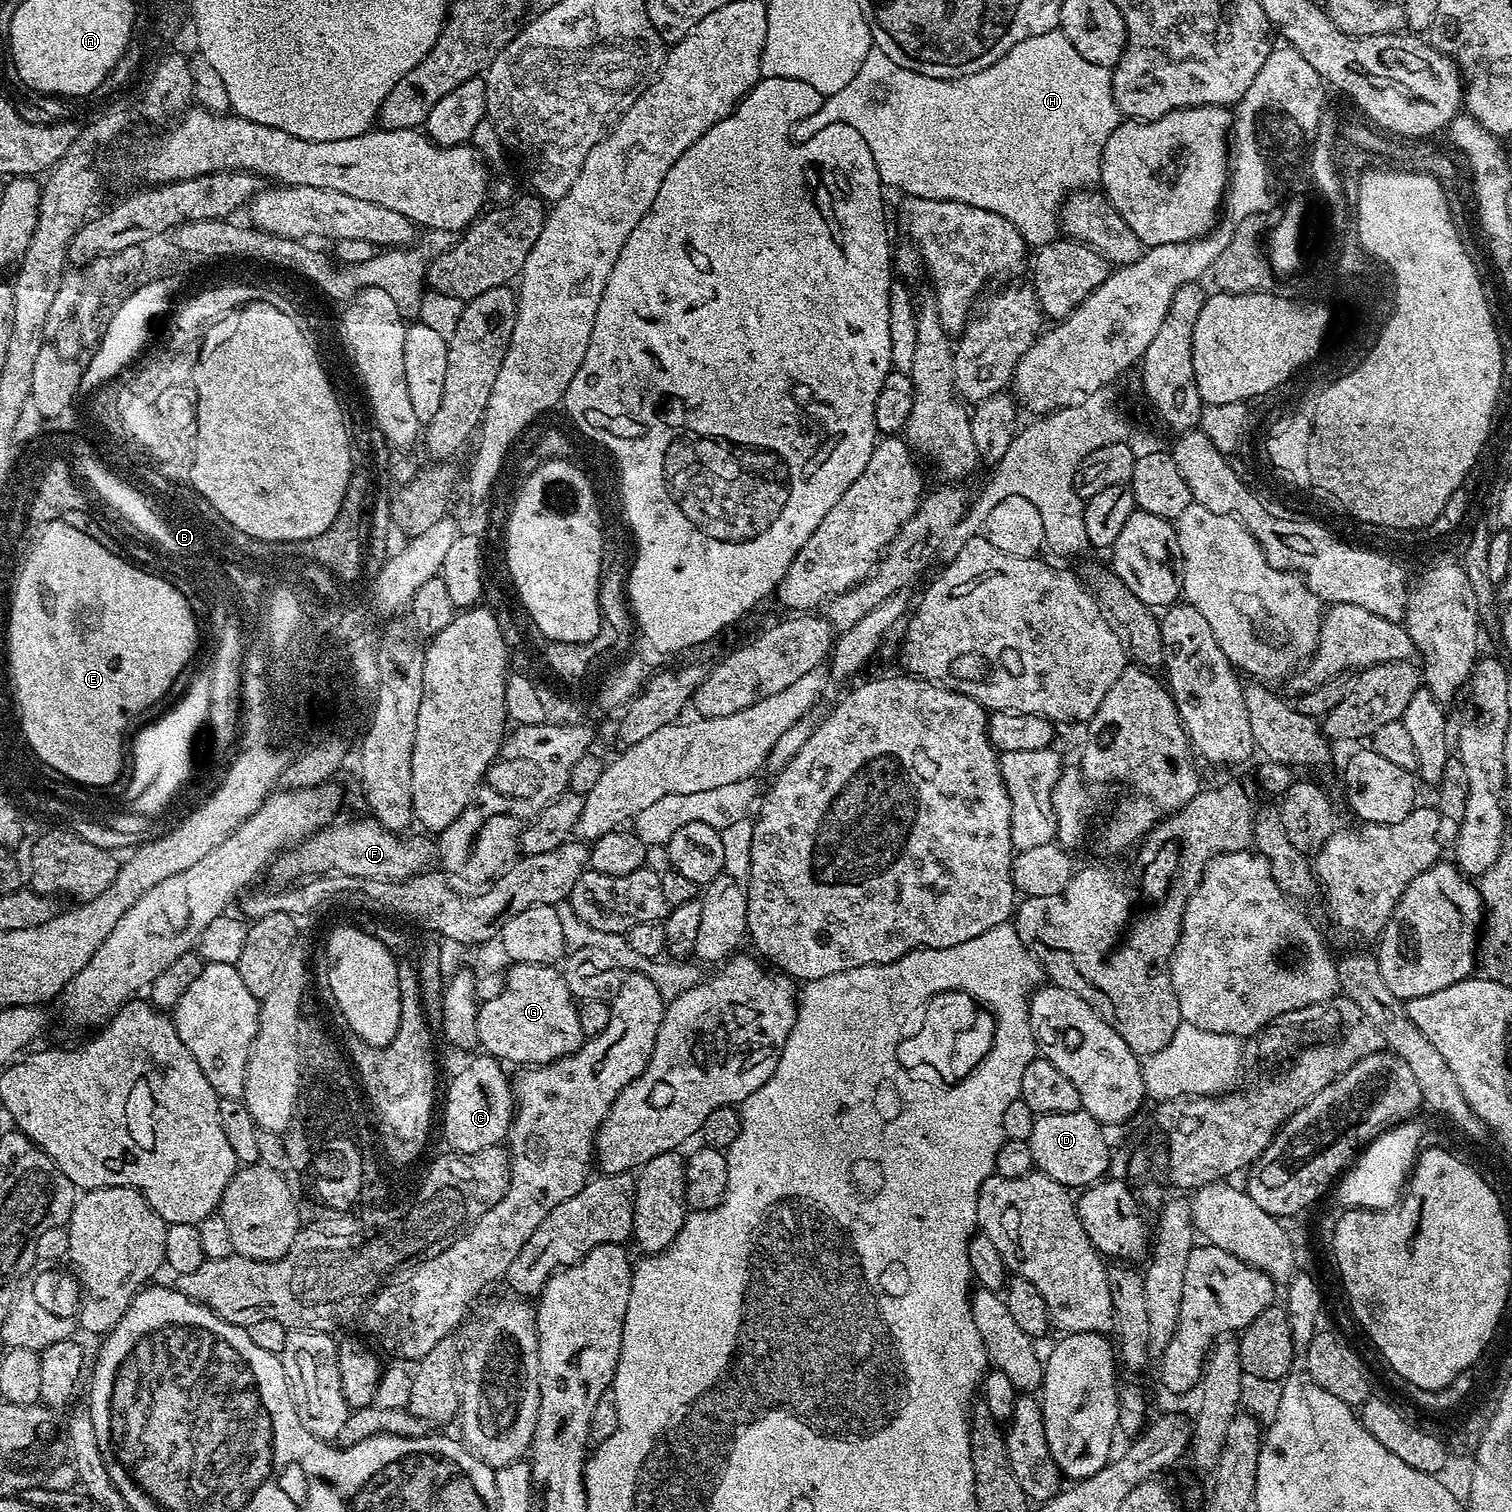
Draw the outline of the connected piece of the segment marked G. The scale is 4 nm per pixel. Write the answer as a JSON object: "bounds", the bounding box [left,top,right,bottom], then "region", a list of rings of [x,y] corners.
{"bounds":[476,964,586,1066],"region":[[[512,964],[509,969],[505,975],[505,988],[498,998],[479,1005],[476,1014],[479,1047],[501,1062],[519,1066],[543,1066],[574,1054],[586,1038],[582,1026],[578,1026],[577,1001],[566,986],[563,971],[550,964]]]}

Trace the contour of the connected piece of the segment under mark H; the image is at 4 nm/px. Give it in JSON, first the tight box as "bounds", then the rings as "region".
{"bounds":[810,30,1121,249],"region":[[[1057,30],[1038,34],[1018,42],[998,62],[986,66],[986,70],[978,70],[974,74],[959,76],[953,80],[942,78],[930,78],[918,74],[914,70],[906,70],[906,66],[898,66],[898,62],[890,62],[886,54],[878,47],[873,48],[866,54],[862,66],[858,66],[858,74],[850,78],[850,83],[842,86],[838,94],[826,96],[821,99],[820,109],[810,117],[812,132],[822,130],[831,124],[845,124],[854,126],[862,138],[866,138],[866,146],[870,146],[870,154],[874,154],[874,166],[878,166],[881,185],[889,189],[897,188],[904,192],[905,197],[917,196],[918,198],[930,198],[931,200],[953,200],[954,202],[966,202],[970,206],[978,206],[982,210],[994,210],[994,214],[1002,214],[1022,234],[1024,243],[1033,249],[1040,248],[1043,244],[1057,239],[1058,236],[1058,213],[1061,204],[1068,199],[1073,192],[1088,190],[1100,179],[1100,163],[1102,162],[1102,150],[1106,146],[1106,138],[1121,123],[1120,111],[1116,108],[1114,94],[1112,93],[1112,73],[1102,66],[1094,66],[1094,62],[1086,62],[1078,50]]]}

